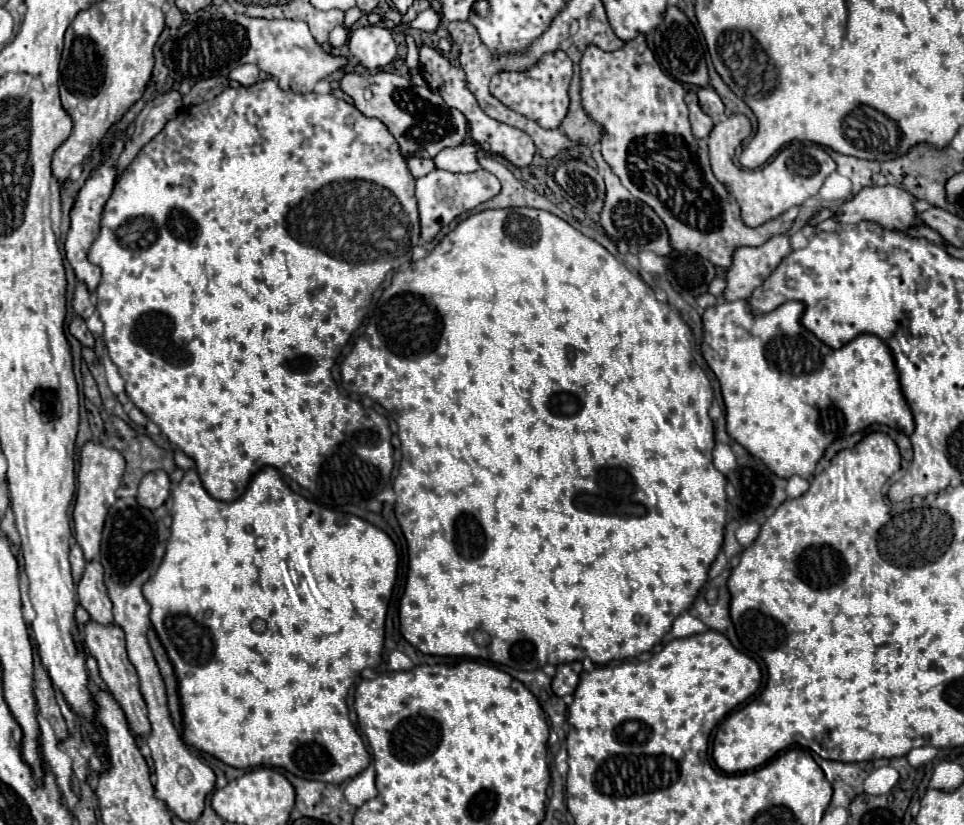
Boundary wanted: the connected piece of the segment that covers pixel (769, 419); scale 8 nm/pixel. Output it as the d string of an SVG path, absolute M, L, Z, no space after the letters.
M741 299L723 301L715 307L707 307L703 313L705 335L701 351L721 383L727 433L783 479L791 475L809 479L827 445L867 425L889 425L905 435L911 435L915 429L913 415L901 393L891 349L875 335L859 335L841 349L829 349L801 325L803 309L805 305L801 301L787 301L771 313L755 315L749 301Z

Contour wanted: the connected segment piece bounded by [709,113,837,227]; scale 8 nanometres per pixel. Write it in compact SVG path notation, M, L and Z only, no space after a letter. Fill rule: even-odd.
M741 113L717 123L709 135L709 157L715 177L739 203L743 223L749 227L759 227L765 221L779 217L793 205L801 205L805 199L809 199L809 195L815 195L823 181L837 169L837 165L823 147L815 143L795 141L783 147L769 165L763 165L761 169L739 169L733 162L733 154L741 146L743 139L747 138L749 131L751 123Z

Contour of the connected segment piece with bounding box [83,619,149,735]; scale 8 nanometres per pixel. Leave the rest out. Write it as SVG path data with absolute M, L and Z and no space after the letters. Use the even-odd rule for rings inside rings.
M87 621L83 627L83 639L85 639L85 647L87 651L97 659L99 665L99 673L101 679L107 683L109 693L115 697L115 701L121 705L127 723L131 727L133 733L137 735L147 735L149 733L149 719L147 719L147 707L139 689L139 679L135 673L135 667L129 663L127 655L125 655L125 635L121 631L119 625L109 623L109 625L101 625L97 621Z

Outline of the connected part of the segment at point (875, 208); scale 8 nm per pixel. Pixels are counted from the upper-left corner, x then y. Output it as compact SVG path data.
M885 185L885 187L865 187L861 189L853 199L845 201L843 205L837 207L837 221L841 225L857 225L859 221L875 221L885 229L897 229L897 231L909 231L911 227L915 227L915 197L901 189L901 187L893 187L893 185Z

